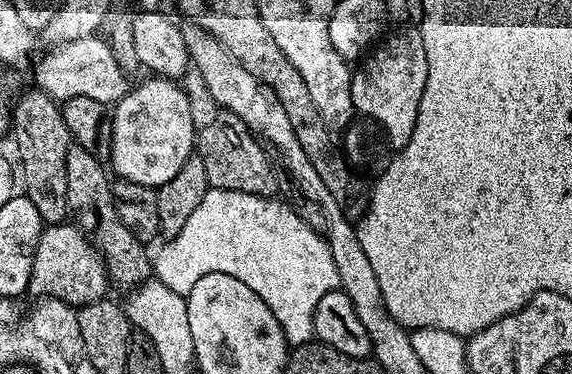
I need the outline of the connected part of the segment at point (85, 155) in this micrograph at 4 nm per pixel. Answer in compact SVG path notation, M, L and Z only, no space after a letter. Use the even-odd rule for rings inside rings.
M71 145L66 154L66 176L68 177L68 197L66 206L72 212L77 226L81 227L86 238L97 247L102 259L106 262L106 274L116 288L133 289L145 283L152 275L152 259L144 248L143 240L138 239L124 225L118 216L118 208L114 201L112 179L104 166L103 160L92 157L88 149Z

